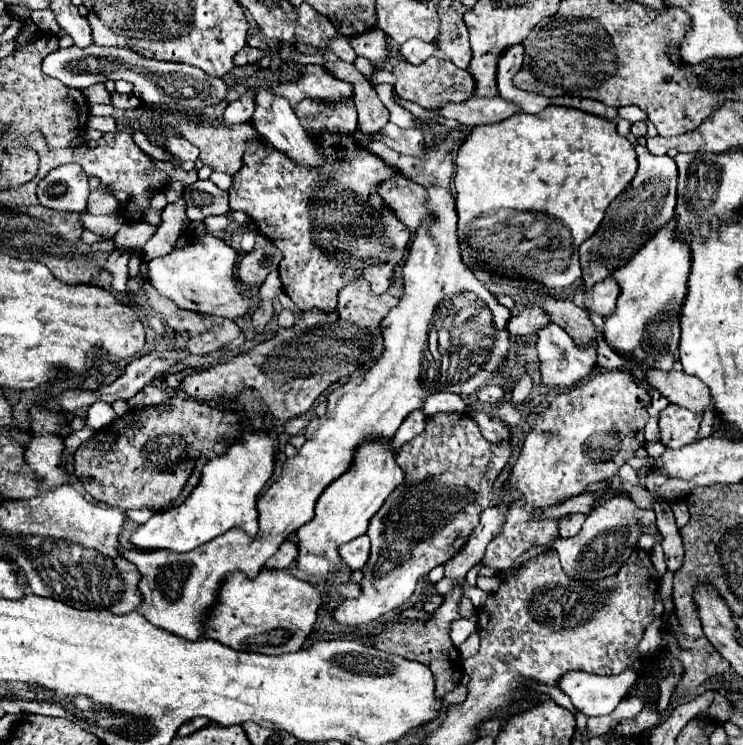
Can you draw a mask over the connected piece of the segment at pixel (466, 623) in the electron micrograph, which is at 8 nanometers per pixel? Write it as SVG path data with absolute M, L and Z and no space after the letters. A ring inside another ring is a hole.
M465 618L453 620L453 626L449 626L449 638L455 646L461 646L467 640L467 636L473 632L477 632L477 624Z

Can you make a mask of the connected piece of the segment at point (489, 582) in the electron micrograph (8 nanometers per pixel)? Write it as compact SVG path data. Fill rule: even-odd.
M497 575L494 577L478 576L476 582L476 585L487 593L497 591L500 584L501 580Z

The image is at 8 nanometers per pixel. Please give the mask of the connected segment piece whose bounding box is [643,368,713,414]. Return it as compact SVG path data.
M643 368L645 378L651 386L655 386L669 402L679 404L683 408L689 408L693 412L703 414L703 410L711 406L709 400L709 388L701 384L695 376L687 376L683 372L657 372L657 368Z

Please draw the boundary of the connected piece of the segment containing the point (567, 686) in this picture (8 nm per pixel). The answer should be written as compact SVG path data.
M629 666L617 676L597 676L587 672L567 672L557 682L557 688L565 692L573 706L585 716L611 714L617 704L629 694L635 684L635 668Z

